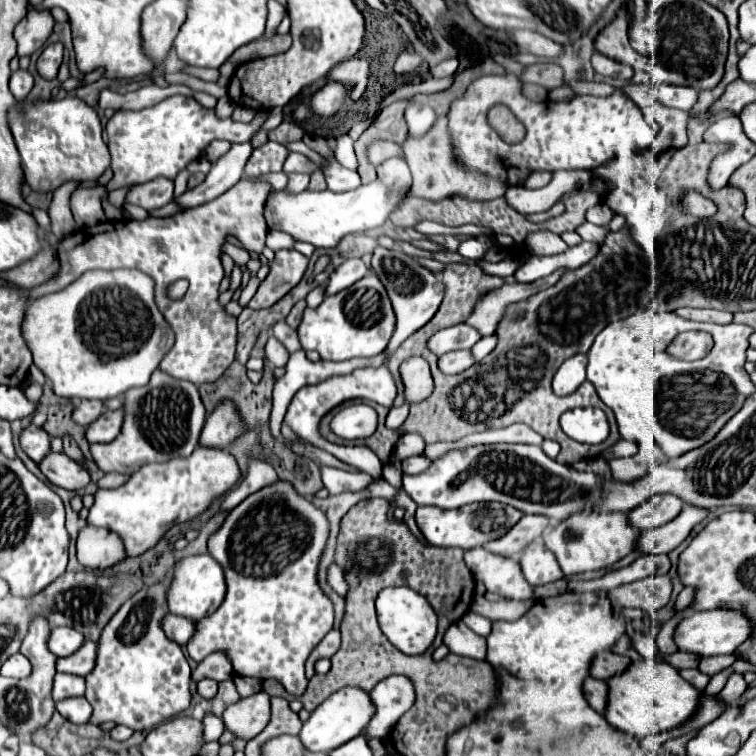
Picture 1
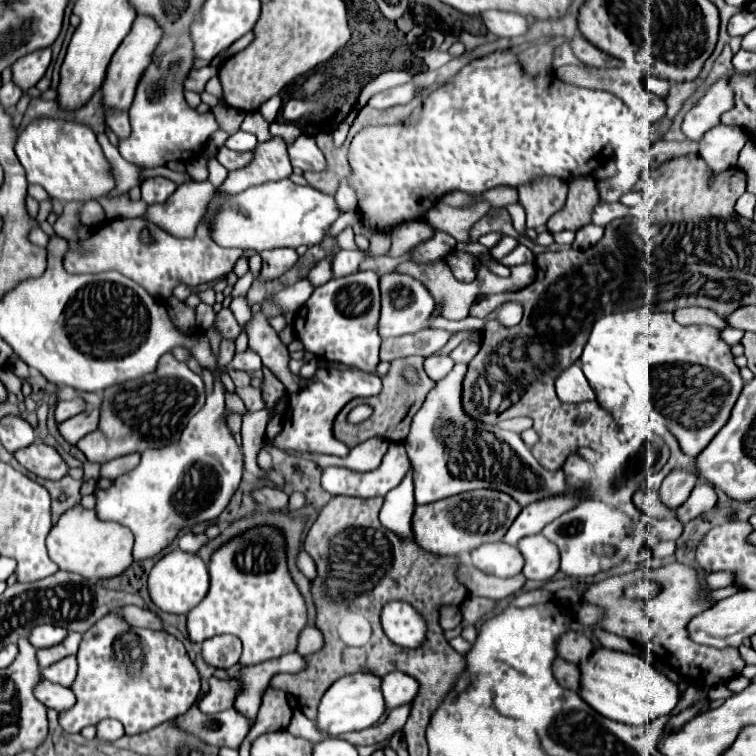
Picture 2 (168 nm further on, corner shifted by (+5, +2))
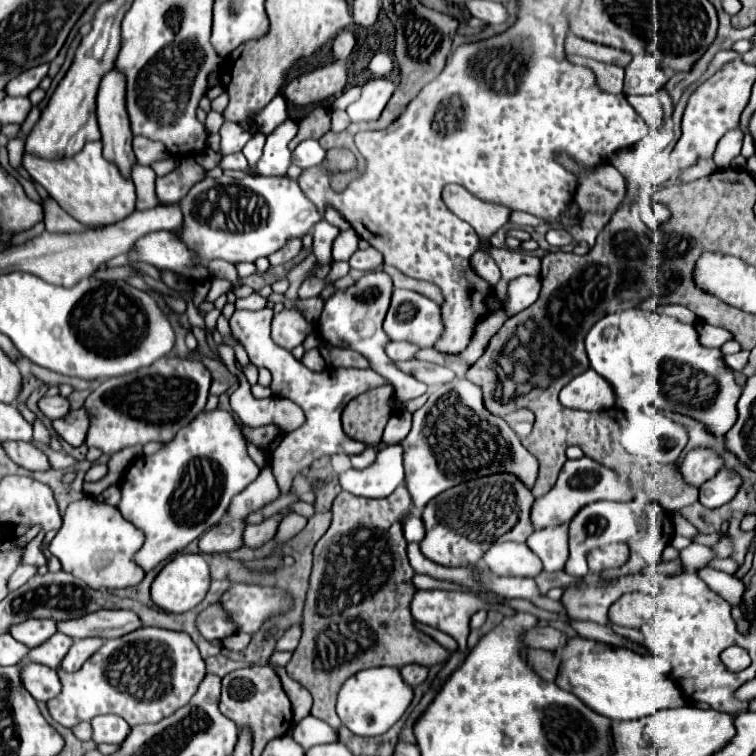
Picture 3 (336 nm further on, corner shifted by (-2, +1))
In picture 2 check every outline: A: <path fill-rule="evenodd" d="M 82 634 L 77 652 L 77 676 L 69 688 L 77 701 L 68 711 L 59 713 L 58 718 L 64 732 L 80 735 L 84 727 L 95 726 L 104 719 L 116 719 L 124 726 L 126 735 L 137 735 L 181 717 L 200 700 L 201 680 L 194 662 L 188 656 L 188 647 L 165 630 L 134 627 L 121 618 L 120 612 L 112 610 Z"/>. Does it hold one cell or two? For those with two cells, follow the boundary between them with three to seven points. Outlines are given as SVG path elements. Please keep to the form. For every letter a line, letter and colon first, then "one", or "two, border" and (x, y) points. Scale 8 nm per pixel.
A: one

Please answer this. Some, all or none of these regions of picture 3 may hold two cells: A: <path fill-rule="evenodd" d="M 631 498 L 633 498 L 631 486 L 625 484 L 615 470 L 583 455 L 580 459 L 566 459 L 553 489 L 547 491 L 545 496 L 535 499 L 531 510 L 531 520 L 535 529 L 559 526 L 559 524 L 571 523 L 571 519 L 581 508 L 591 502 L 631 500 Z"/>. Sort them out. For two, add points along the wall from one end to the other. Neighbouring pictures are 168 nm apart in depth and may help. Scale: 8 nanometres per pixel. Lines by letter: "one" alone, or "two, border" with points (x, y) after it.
A: one

